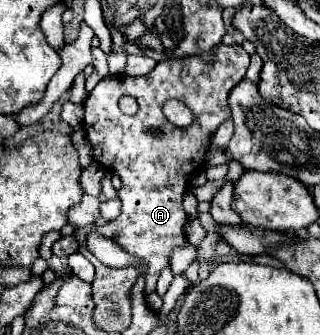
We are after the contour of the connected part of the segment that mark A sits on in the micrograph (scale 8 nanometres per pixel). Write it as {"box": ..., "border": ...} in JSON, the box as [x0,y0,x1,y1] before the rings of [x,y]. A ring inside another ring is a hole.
{"box":[84,43,250,295],"border":[[[220,43],[214,51],[214,65],[208,65],[200,57],[186,57],[186,59],[162,61],[152,69],[152,73],[142,75],[142,77],[110,75],[110,77],[104,77],[100,81],[100,85],[96,85],[84,101],[84,129],[90,131],[88,141],[94,149],[94,159],[100,165],[104,165],[106,169],[114,169],[114,173],[118,173],[122,179],[122,189],[118,191],[118,197],[122,201],[122,213],[118,215],[118,219],[106,223],[104,227],[96,227],[96,231],[108,239],[120,243],[130,253],[148,261],[150,281],[146,281],[146,289],[144,289],[146,295],[156,291],[156,279],[158,279],[160,271],[168,265],[172,247],[186,241],[184,225],[186,225],[188,217],[182,209],[182,197],[184,197],[186,189],[190,187],[192,173],[196,175],[200,169],[206,167],[204,155],[210,147],[210,139],[212,139],[214,131],[218,129],[220,123],[232,119],[226,99],[228,99],[230,89],[244,79],[248,65],[250,65],[248,53],[240,45]],[[122,93],[136,97],[136,101],[140,105],[140,111],[136,115],[130,117],[130,115],[120,113],[118,99]],[[172,97],[186,103],[190,107],[190,111],[194,113],[194,121],[188,127],[176,127],[164,117],[162,105],[164,105],[164,101],[168,101]]]}

